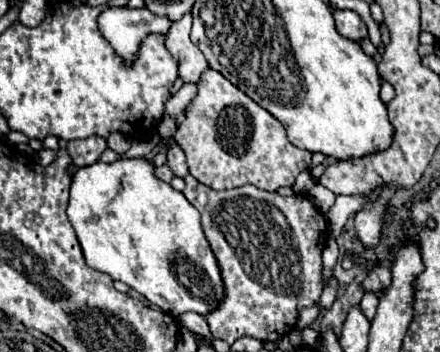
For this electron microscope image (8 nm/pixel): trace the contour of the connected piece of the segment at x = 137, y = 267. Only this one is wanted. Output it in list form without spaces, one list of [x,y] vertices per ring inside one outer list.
[[[119,158],[113,164],[95,162],[91,166],[79,168],[73,174],[67,214],[77,232],[81,250],[85,250],[87,264],[99,272],[109,274],[113,280],[125,282],[163,312],[173,314],[175,310],[175,316],[185,312],[207,316],[223,302],[225,288],[221,268],[201,230],[199,212],[181,192],[153,176],[153,162],[143,158]]]

